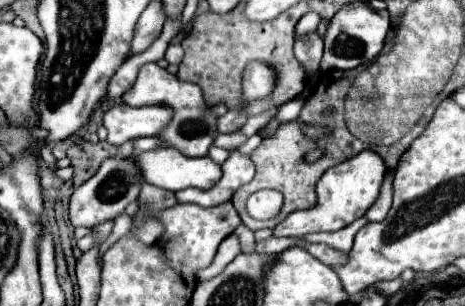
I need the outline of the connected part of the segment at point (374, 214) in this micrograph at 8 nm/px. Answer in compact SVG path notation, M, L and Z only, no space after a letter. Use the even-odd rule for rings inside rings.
M387 174L387 176L385 176L385 182L383 182L383 186L381 186L381 196L379 196L379 200L377 200L377 202L367 210L367 214L365 214L365 218L367 218L369 222L381 222L381 220L387 216L387 212L389 212L389 208L391 208L391 194L393 194L391 182L393 182L393 174Z

